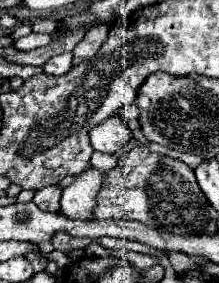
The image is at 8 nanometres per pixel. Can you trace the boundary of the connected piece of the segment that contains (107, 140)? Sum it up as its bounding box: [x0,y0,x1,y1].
[90,115,130,153]

